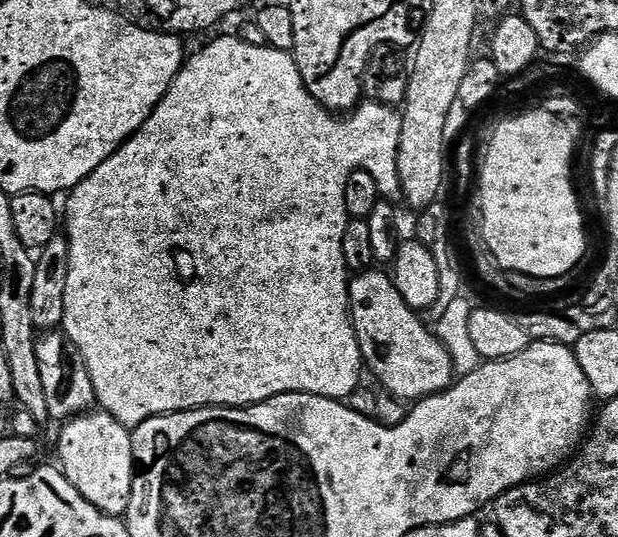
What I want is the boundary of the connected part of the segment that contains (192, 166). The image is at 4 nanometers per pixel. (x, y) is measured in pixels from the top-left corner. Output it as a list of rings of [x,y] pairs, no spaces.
[[[218,36],[213,40],[215,42],[208,43],[199,54],[191,53],[187,57],[185,66],[175,76],[167,94],[160,100],[158,106],[152,112],[152,116],[148,116],[146,123],[116,153],[108,156],[108,160],[104,160],[104,164],[100,164],[100,168],[96,168],[96,172],[89,174],[79,186],[69,191],[67,198],[70,199],[66,202],[66,210],[64,206],[64,237],[70,245],[68,252],[68,288],[64,288],[64,320],[61,329],[72,340],[72,344],[78,346],[80,356],[84,356],[88,376],[92,376],[92,388],[97,405],[116,420],[120,420],[120,424],[127,428],[139,426],[144,420],[157,418],[159,414],[177,414],[183,410],[200,410],[211,406],[255,406],[264,400],[275,398],[281,394],[315,394],[325,398],[348,399],[348,405],[354,411],[360,412],[361,415],[366,417],[375,417],[378,410],[377,396],[368,388],[360,388],[353,392],[357,388],[362,374],[364,375],[364,363],[358,343],[358,334],[354,331],[354,325],[350,319],[350,278],[348,277],[344,252],[341,250],[341,241],[348,221],[346,205],[344,204],[344,184],[348,184],[348,176],[352,176],[354,170],[368,170],[376,182],[379,197],[395,204],[403,201],[402,185],[399,178],[402,115],[395,107],[386,106],[383,102],[366,100],[355,106],[345,116],[339,117],[337,113],[331,112],[325,106],[319,104],[308,92],[308,88],[294,63],[293,53],[276,50],[270,45],[257,47],[245,43],[237,36]]]

